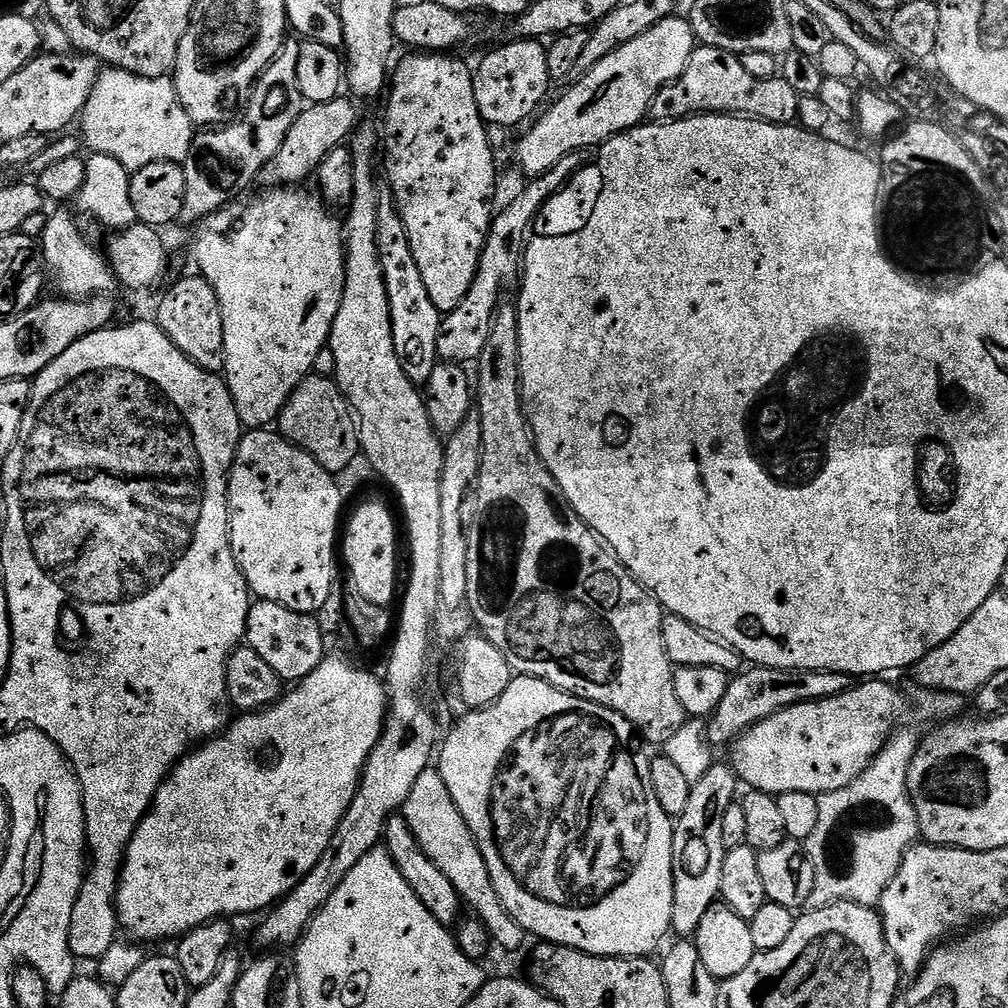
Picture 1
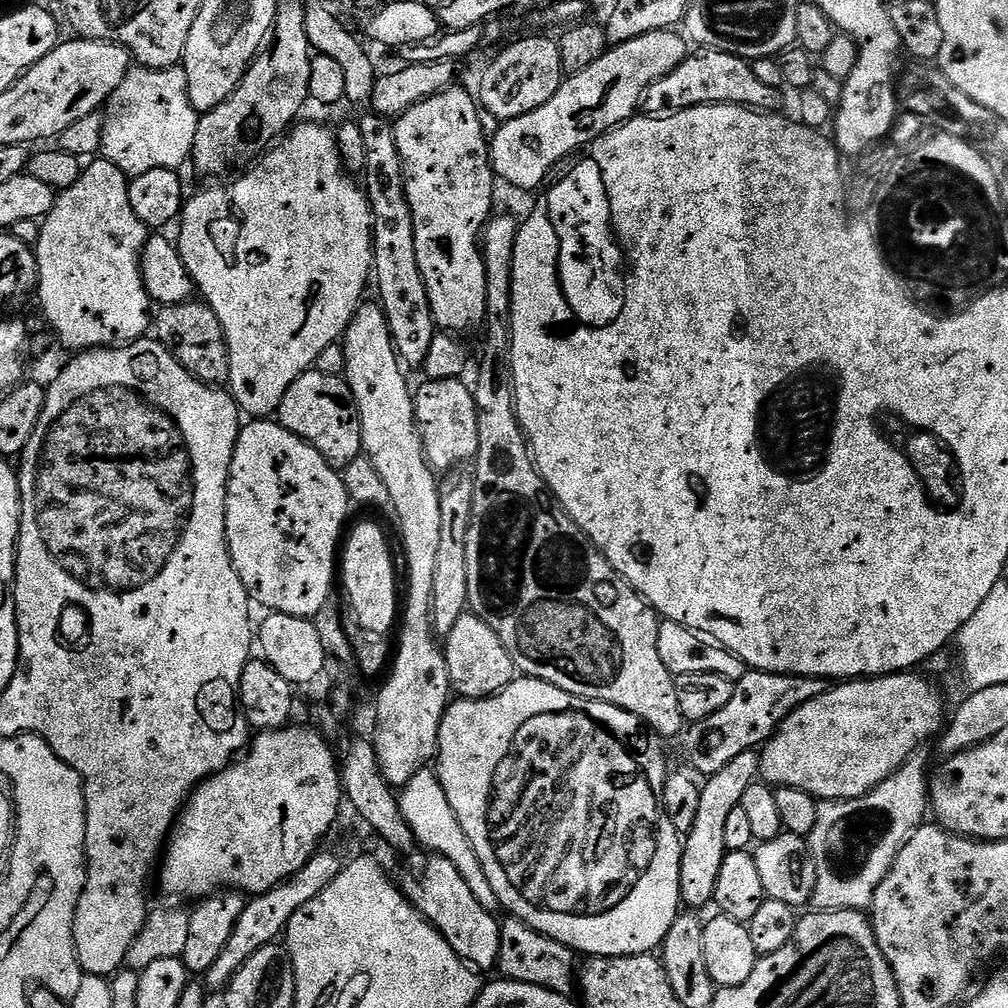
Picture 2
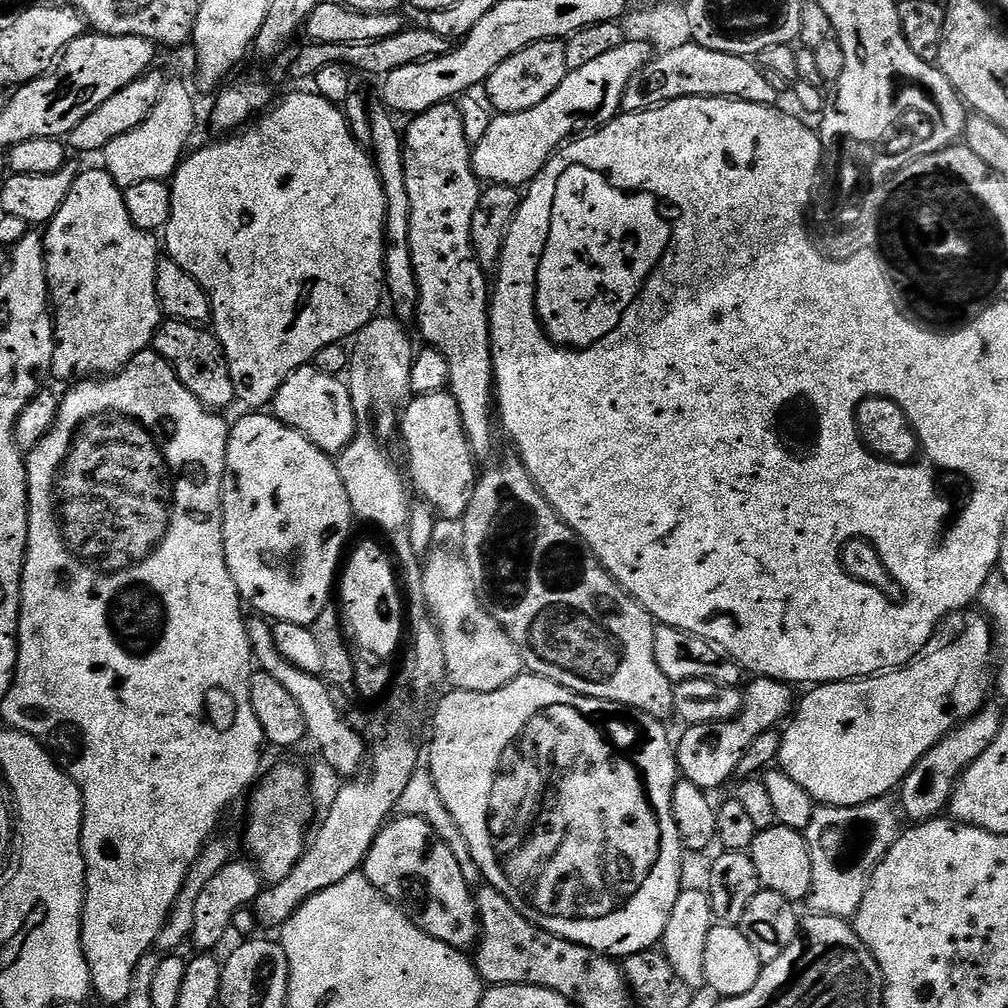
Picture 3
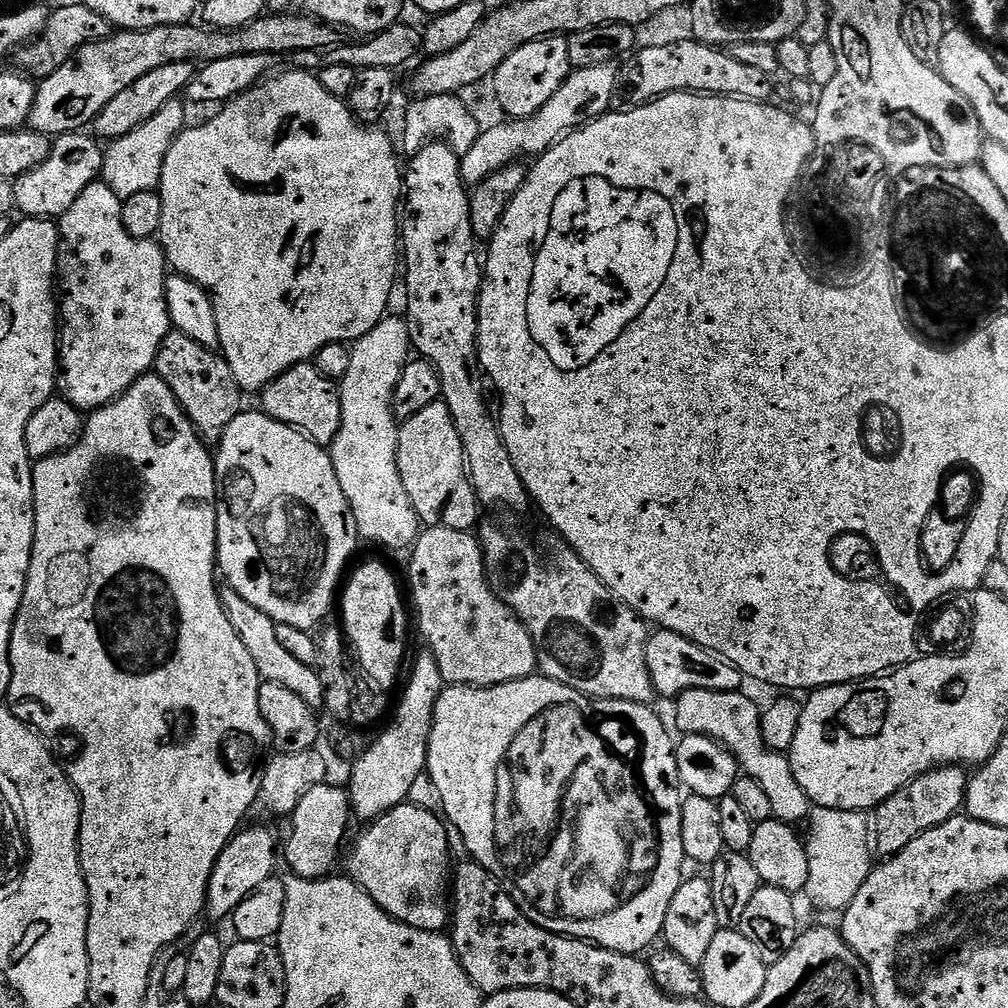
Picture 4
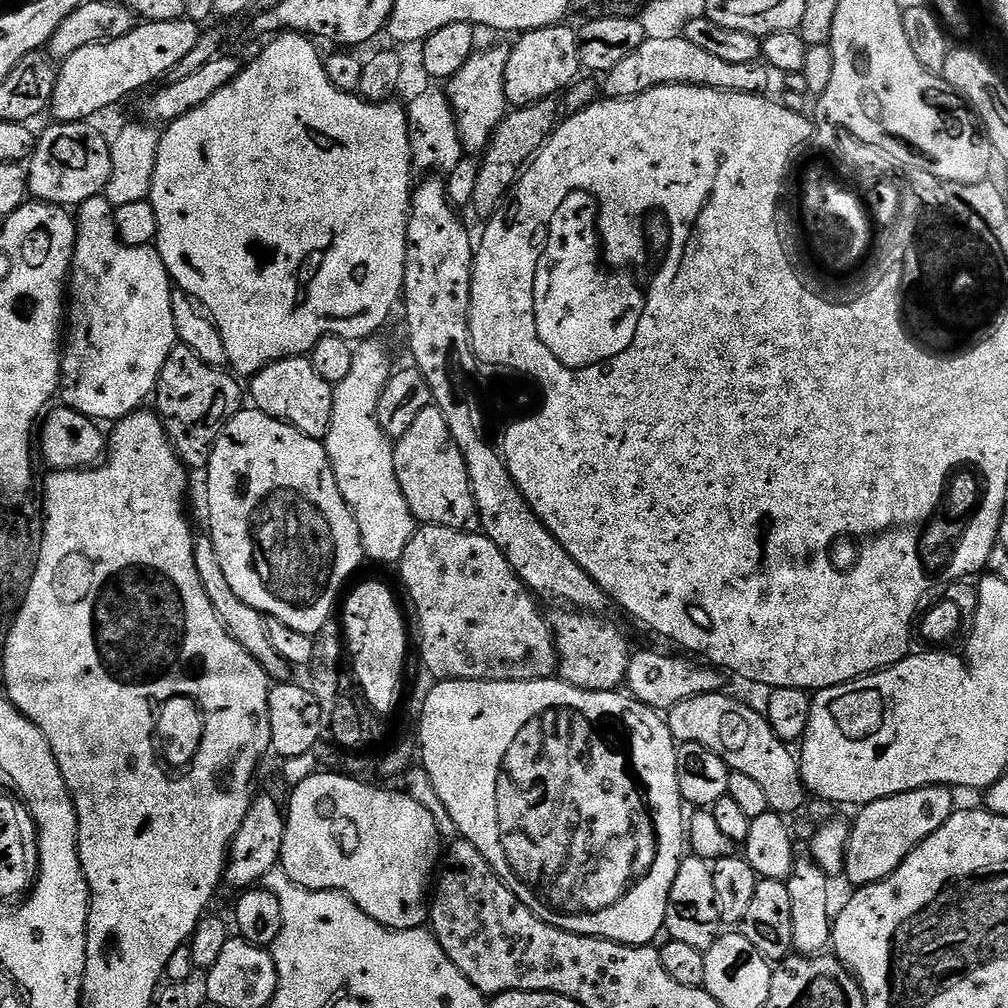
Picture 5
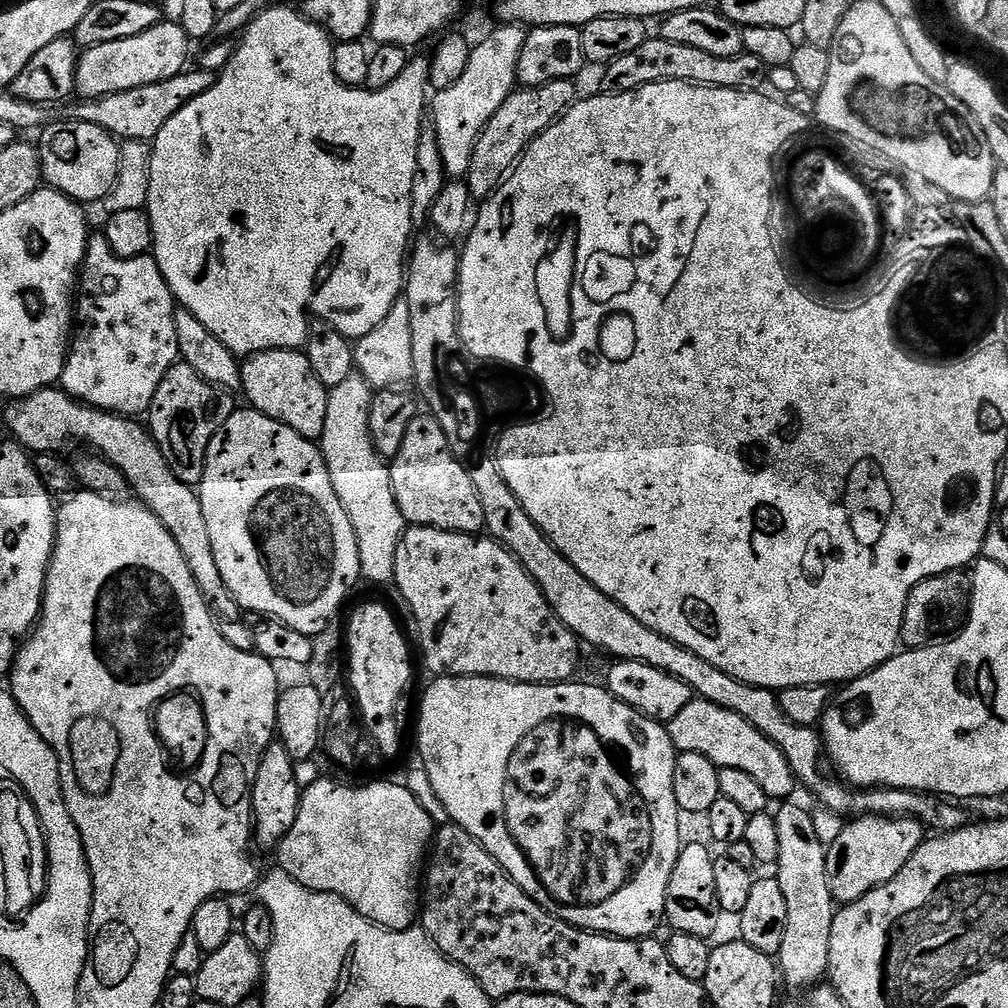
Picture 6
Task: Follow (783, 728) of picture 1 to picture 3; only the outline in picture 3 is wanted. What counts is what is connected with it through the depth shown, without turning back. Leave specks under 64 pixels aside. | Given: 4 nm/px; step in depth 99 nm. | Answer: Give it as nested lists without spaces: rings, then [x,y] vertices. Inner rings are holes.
[[[980,616],[973,618],[972,625],[957,638],[956,644],[948,644],[937,652],[929,651],[905,667],[875,676],[821,684],[805,691],[808,693],[801,700],[799,697],[794,715],[787,721],[788,729],[783,729],[780,737],[779,767],[820,806],[849,808],[895,793],[912,767],[947,732],[980,711],[989,699],[994,629]]]

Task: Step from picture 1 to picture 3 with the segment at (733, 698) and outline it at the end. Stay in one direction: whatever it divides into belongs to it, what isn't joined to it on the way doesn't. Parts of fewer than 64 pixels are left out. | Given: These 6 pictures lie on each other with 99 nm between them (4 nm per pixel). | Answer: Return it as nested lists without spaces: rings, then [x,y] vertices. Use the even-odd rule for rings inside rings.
[[[765,676],[749,679],[748,689],[743,689],[744,701],[740,713],[733,720],[719,720],[713,724],[690,724],[675,745],[676,766],[683,779],[694,782],[694,786],[705,790],[720,788],[728,779],[733,779],[738,762],[750,750],[758,734],[773,731],[776,723],[787,721],[794,708],[793,689],[783,680],[771,680]]]

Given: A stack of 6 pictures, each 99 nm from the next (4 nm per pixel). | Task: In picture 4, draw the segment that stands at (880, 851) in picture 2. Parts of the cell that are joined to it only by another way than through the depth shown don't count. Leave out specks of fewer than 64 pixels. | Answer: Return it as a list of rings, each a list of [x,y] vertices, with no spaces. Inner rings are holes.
[[[813,807],[806,827],[810,866],[806,896],[828,912],[843,913],[850,902],[854,902],[854,894],[862,890],[862,882],[866,882],[874,867],[874,836],[870,831],[869,817],[862,812]]]

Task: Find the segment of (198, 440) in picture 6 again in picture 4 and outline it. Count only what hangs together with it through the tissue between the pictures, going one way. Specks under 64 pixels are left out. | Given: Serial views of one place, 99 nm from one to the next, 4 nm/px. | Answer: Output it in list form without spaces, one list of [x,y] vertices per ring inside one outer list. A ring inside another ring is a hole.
[[[168,331],[156,355],[154,372],[170,386],[182,410],[205,441],[219,441],[226,426],[230,426],[242,411],[240,387],[223,355],[206,346],[198,346],[198,342],[186,334]]]

